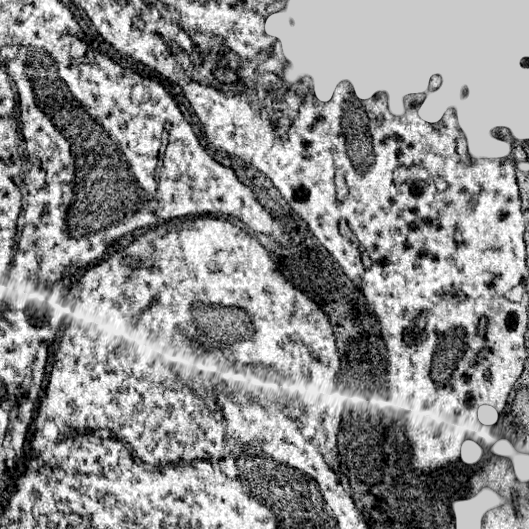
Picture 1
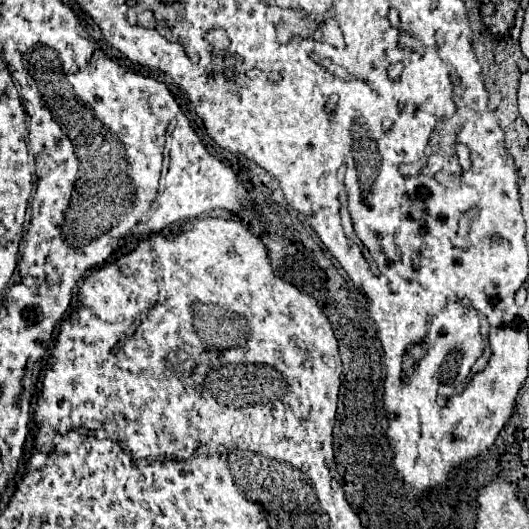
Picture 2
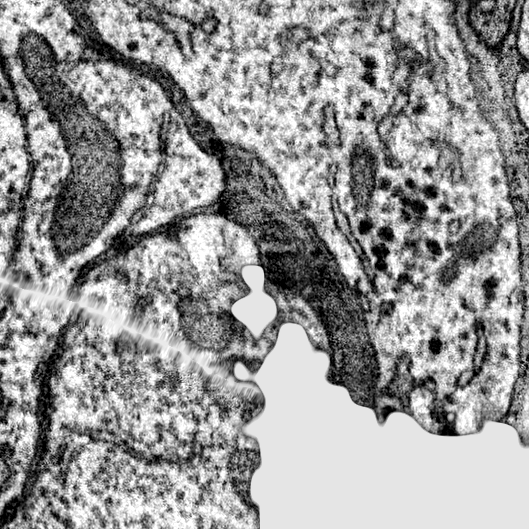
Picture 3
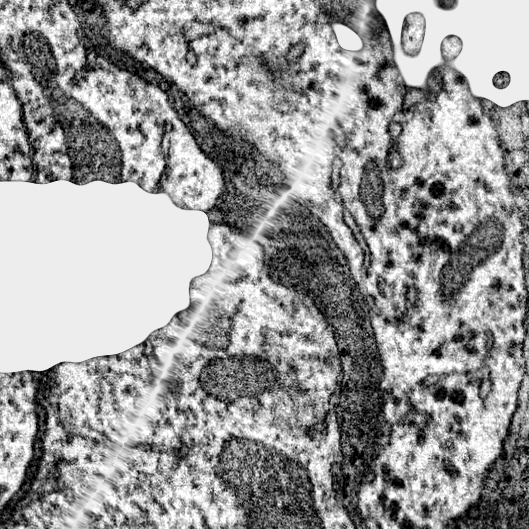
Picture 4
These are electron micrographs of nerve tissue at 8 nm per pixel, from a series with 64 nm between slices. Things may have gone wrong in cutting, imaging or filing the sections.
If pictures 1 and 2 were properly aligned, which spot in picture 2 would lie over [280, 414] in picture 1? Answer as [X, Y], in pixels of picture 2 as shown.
[275, 413]

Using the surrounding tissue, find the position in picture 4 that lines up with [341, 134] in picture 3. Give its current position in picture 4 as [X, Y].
[348, 132]

